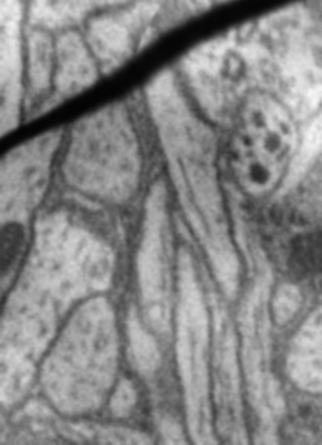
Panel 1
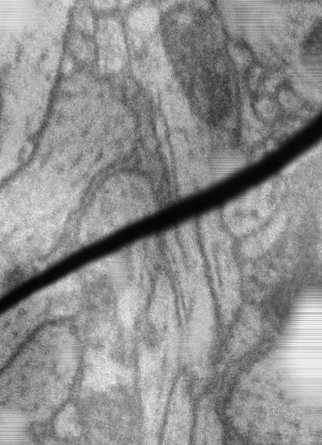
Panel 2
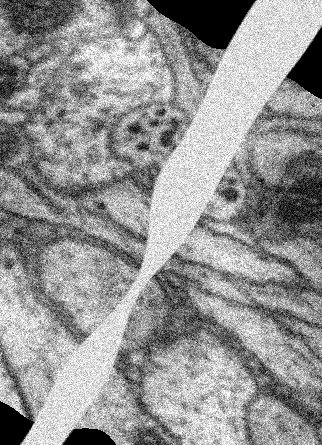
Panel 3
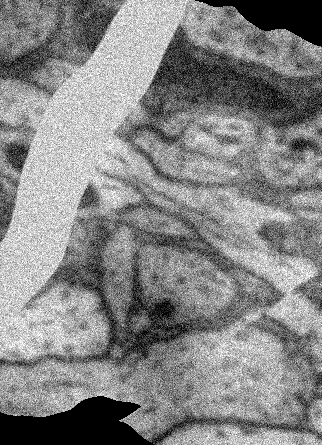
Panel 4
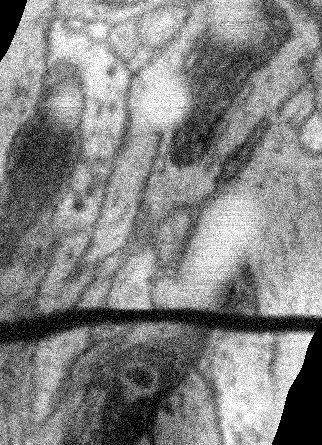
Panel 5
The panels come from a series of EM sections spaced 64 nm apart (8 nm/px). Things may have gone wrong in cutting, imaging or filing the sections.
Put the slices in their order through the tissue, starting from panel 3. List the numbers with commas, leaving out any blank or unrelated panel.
3, 1, 2, 4, 5

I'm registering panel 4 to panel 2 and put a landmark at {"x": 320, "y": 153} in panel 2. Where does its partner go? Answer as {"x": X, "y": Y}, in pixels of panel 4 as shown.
{"x": 302, "y": 97}

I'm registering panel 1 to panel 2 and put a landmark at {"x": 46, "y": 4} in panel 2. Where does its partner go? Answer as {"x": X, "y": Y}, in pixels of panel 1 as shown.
{"x": 3, "y": 20}

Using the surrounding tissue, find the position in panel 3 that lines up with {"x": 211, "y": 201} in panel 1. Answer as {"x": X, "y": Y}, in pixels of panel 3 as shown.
{"x": 229, "y": 247}

